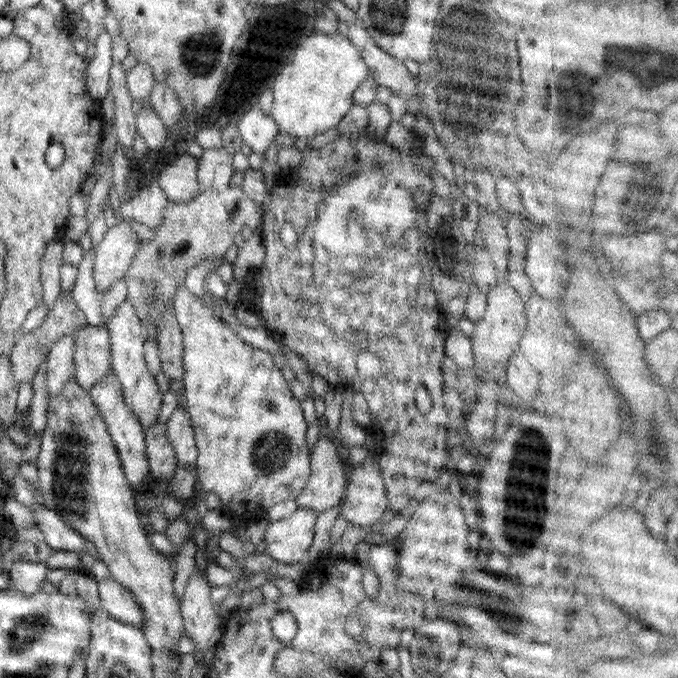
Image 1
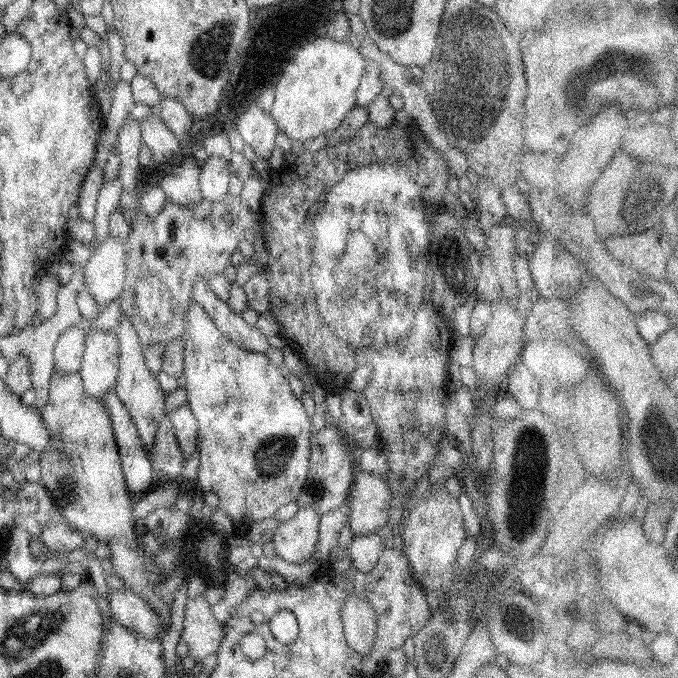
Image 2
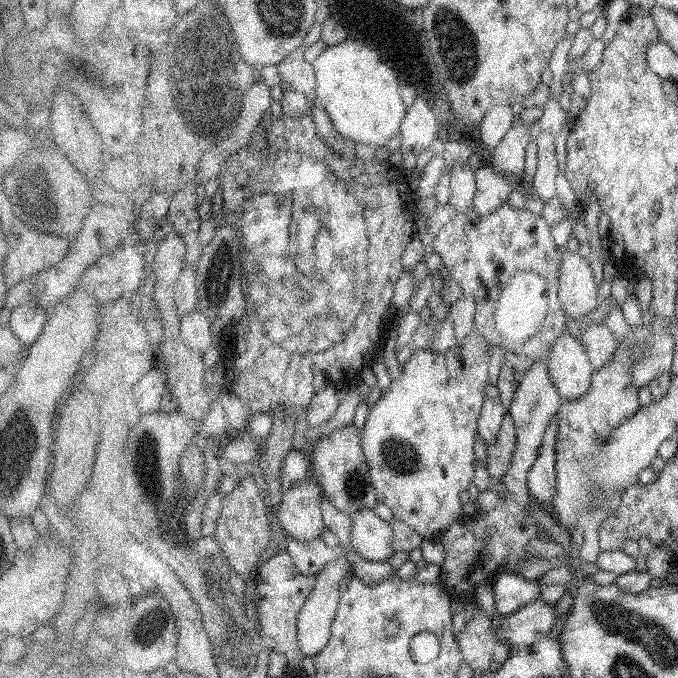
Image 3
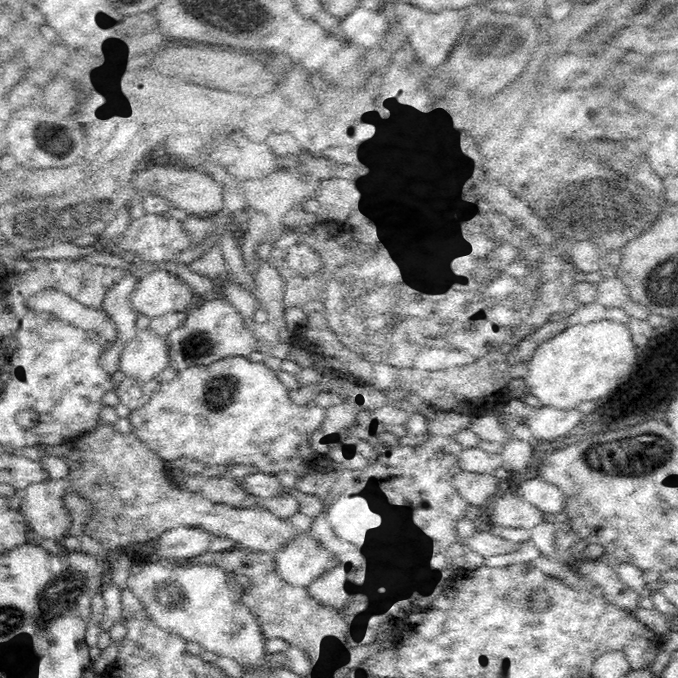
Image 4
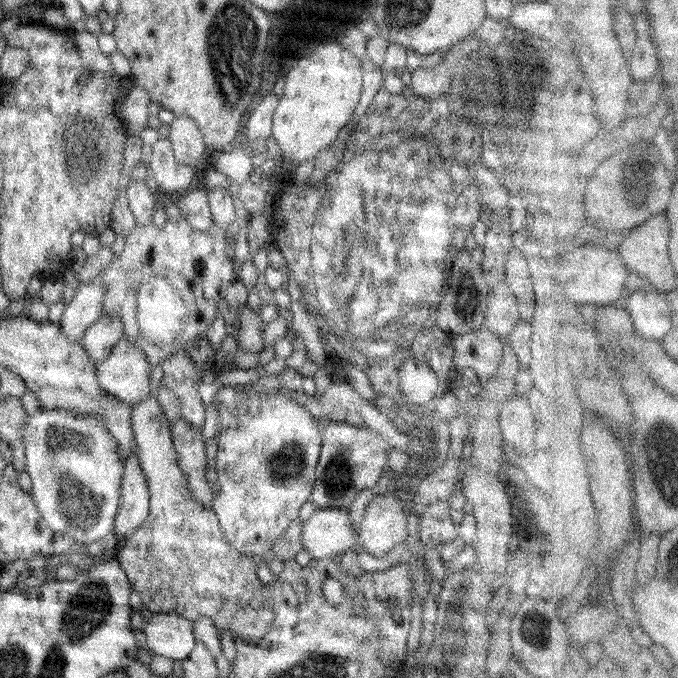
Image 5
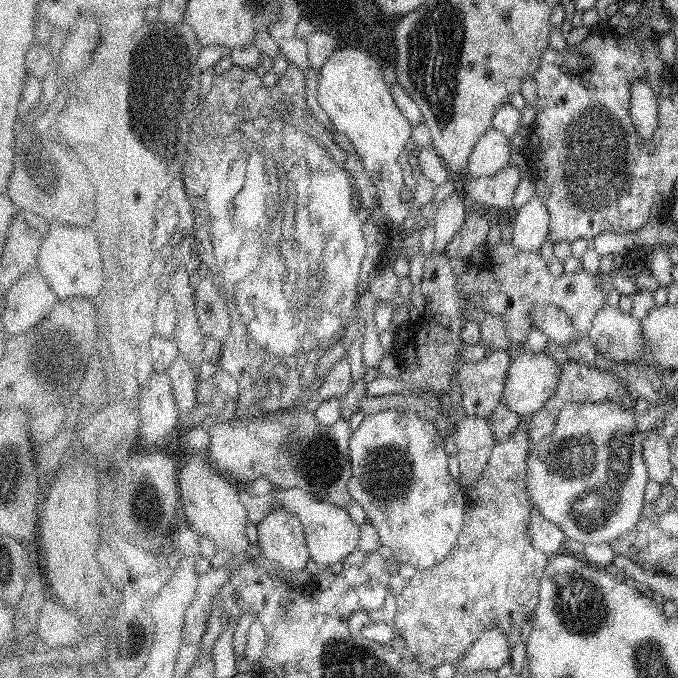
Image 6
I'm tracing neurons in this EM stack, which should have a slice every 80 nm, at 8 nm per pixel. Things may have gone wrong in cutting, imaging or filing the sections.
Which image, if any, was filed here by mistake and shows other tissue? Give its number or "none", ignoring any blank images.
none

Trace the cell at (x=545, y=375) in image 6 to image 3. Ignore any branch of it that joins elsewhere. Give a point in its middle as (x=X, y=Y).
(x=570, y=365)

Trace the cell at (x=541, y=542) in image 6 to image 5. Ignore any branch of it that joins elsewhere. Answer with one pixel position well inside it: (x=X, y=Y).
(x=132, y=508)

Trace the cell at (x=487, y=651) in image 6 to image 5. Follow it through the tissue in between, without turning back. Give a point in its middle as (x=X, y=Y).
(x=167, y=634)

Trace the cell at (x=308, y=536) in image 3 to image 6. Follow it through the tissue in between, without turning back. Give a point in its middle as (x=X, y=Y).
(x=283, y=540)

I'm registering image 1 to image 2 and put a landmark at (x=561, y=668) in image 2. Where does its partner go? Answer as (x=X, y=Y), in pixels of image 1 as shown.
(x=561, y=668)

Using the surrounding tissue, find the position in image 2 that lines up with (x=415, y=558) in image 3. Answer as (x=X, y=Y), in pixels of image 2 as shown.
(x=262, y=558)

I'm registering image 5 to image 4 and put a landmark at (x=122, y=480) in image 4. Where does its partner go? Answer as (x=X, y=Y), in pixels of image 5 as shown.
(x=193, y=554)

